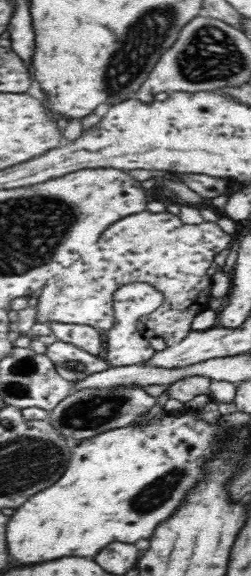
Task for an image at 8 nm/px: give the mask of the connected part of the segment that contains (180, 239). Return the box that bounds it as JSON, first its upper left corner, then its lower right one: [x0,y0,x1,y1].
[38,210,235,346]

